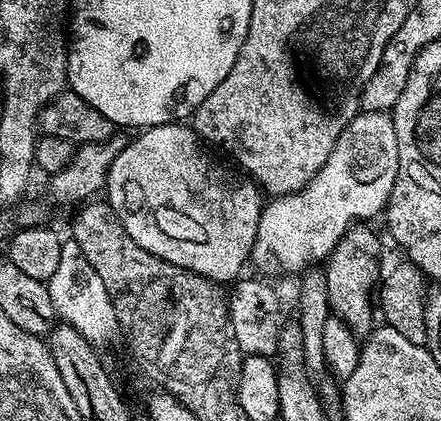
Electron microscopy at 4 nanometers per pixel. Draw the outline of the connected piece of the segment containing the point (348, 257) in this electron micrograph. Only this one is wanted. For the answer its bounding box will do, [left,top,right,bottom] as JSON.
[323,224,383,339]

